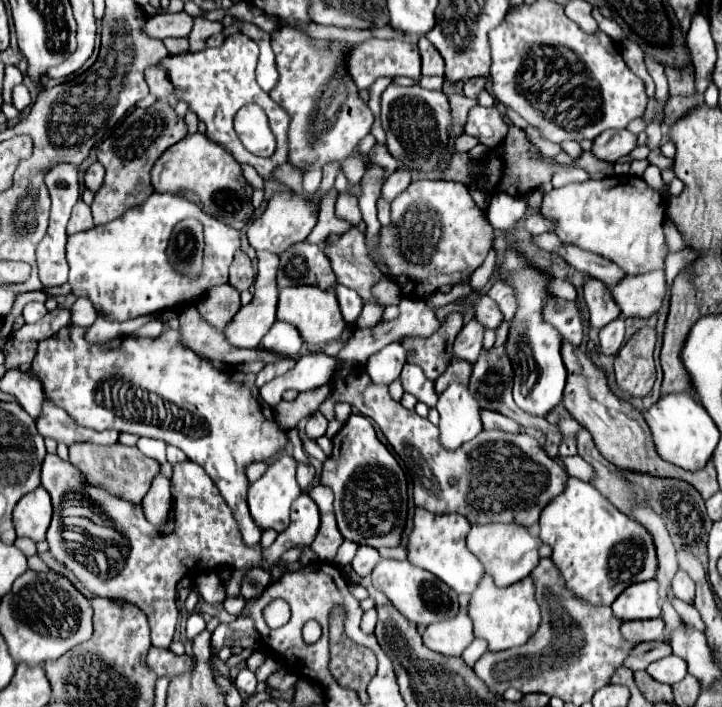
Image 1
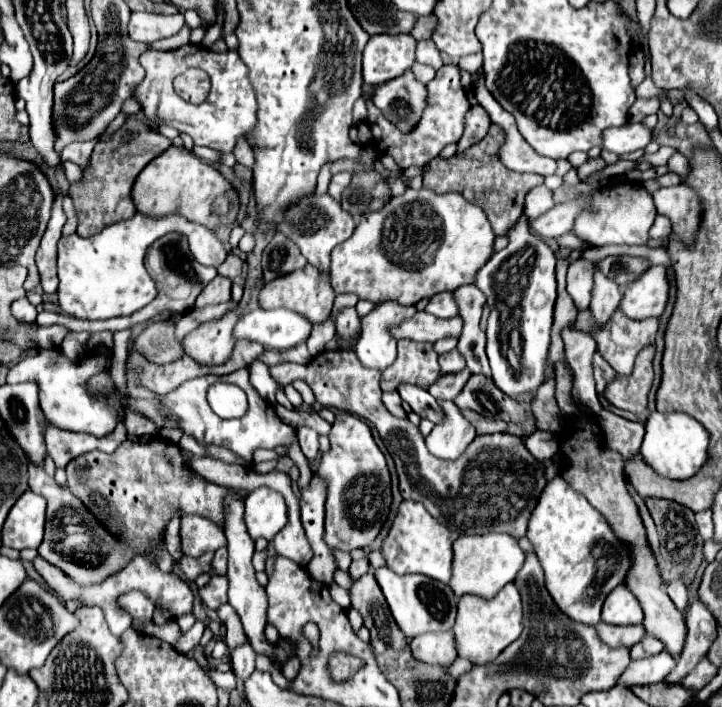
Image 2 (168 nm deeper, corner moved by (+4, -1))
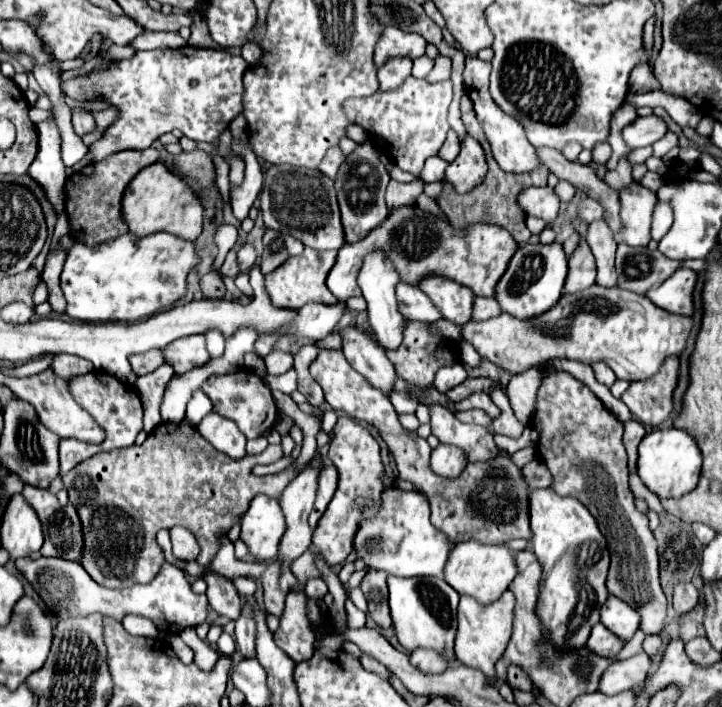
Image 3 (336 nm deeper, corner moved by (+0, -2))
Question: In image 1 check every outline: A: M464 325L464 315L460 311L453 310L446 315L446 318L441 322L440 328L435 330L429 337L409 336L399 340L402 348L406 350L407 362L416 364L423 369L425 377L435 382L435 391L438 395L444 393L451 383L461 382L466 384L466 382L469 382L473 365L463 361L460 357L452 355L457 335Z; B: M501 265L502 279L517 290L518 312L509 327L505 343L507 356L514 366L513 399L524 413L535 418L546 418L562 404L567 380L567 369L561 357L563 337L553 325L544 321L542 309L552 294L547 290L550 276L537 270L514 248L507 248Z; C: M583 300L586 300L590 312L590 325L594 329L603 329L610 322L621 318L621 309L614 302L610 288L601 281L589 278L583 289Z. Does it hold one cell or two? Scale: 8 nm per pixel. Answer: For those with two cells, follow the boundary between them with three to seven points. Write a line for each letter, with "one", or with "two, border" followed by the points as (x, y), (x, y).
A: two, border (452, 355), (448, 364), (435, 381)
B: one
C: one

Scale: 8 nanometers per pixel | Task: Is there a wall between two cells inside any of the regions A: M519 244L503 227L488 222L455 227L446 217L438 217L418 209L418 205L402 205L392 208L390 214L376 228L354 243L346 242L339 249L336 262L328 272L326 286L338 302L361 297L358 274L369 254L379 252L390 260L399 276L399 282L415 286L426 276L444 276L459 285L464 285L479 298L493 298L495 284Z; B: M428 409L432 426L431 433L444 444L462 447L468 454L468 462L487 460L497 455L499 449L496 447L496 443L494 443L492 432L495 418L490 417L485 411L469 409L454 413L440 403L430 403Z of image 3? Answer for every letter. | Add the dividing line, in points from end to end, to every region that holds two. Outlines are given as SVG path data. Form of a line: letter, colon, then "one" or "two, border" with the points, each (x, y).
A: one
B: two, border (455, 413), (463, 422), (485, 426), (491, 431)

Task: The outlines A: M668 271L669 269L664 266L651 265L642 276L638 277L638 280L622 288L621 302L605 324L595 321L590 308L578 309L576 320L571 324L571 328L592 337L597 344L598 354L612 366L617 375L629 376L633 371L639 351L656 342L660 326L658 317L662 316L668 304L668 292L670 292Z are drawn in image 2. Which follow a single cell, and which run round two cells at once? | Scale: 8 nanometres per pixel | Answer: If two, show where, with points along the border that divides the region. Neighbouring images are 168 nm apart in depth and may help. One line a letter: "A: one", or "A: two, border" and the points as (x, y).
A: two, border (620, 304), (622, 311), (627, 317), (634, 319), (651, 316), (657, 317)

